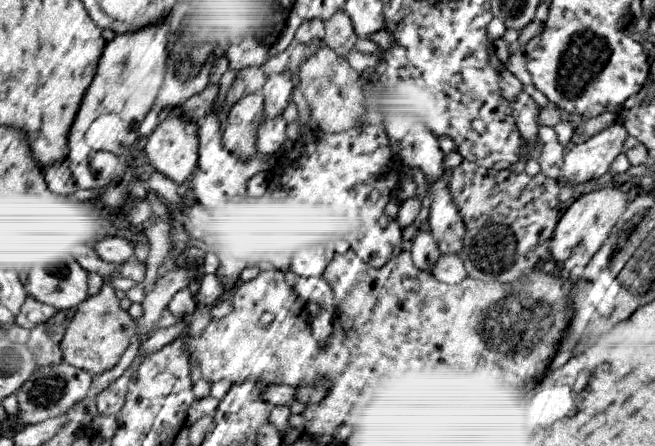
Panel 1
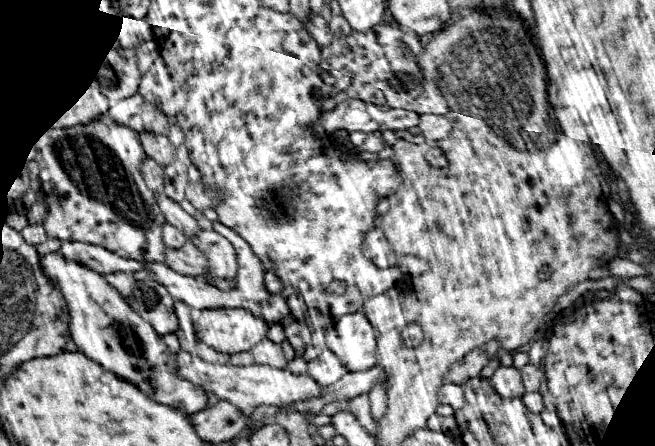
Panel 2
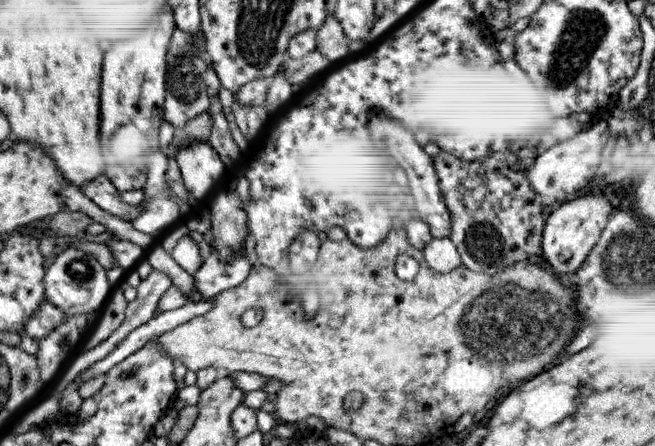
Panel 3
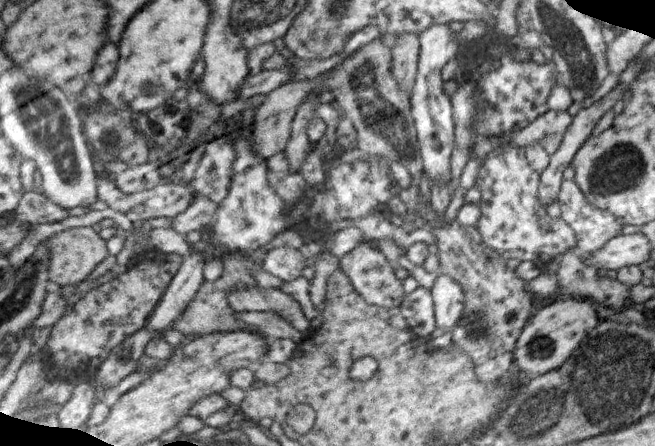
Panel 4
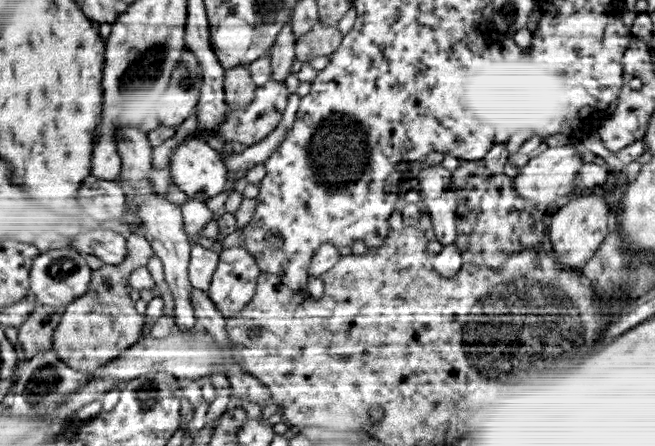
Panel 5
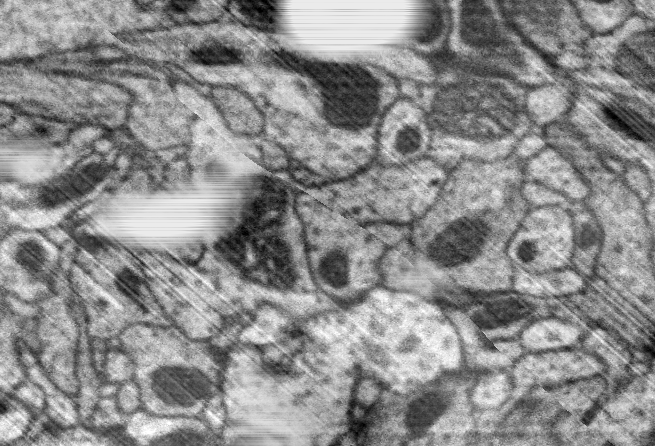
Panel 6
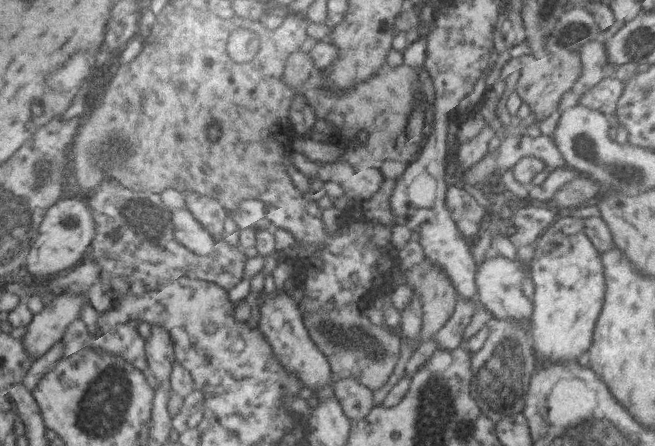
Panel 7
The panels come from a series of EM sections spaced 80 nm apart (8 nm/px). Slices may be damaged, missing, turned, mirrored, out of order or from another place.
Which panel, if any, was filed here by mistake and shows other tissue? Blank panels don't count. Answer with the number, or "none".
6

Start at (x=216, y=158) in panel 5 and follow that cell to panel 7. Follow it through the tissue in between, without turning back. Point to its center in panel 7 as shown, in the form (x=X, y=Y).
(x=497, y=284)

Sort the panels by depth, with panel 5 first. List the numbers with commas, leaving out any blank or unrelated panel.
5, 2, 3, 1, 7, 4

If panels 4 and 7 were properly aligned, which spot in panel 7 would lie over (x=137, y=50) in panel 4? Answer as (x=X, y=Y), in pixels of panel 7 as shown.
(x=586, y=264)

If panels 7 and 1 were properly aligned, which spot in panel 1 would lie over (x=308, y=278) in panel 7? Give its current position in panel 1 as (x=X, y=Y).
(x=374, y=168)

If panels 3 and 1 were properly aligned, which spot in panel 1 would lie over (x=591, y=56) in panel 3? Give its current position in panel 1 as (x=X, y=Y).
(x=595, y=75)

